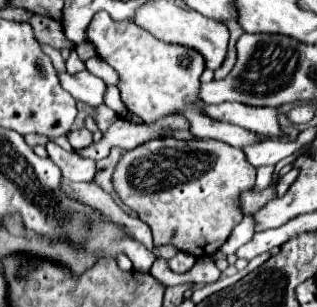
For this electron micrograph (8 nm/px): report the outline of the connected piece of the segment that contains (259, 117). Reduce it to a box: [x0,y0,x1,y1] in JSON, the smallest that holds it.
[204,103,280,137]

